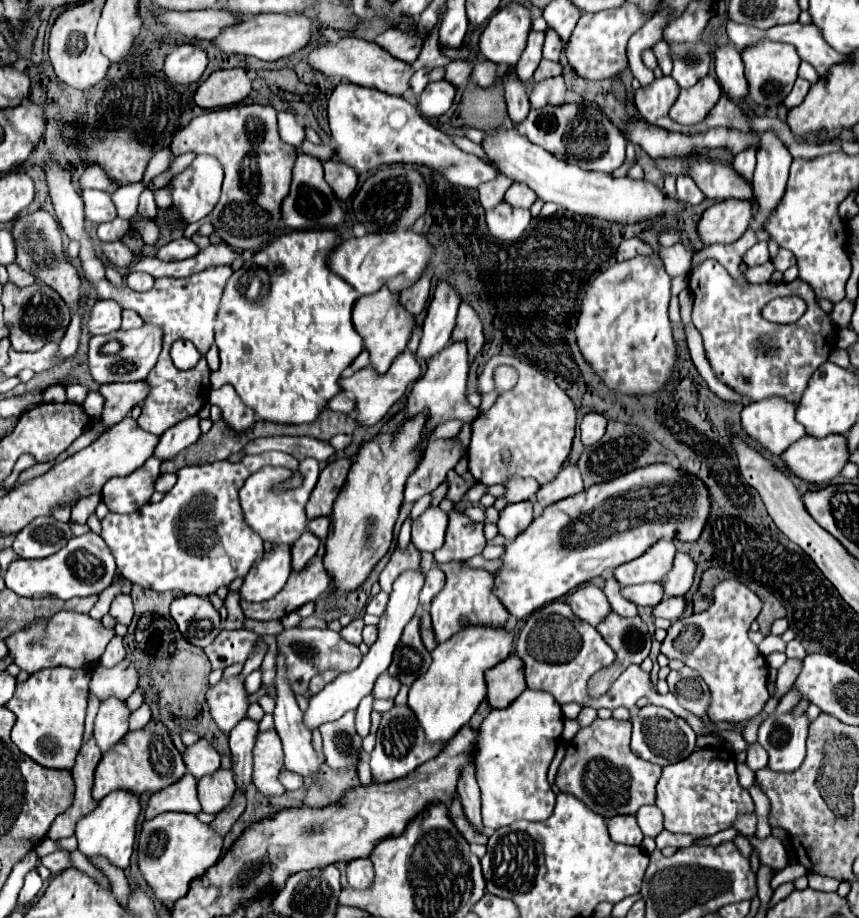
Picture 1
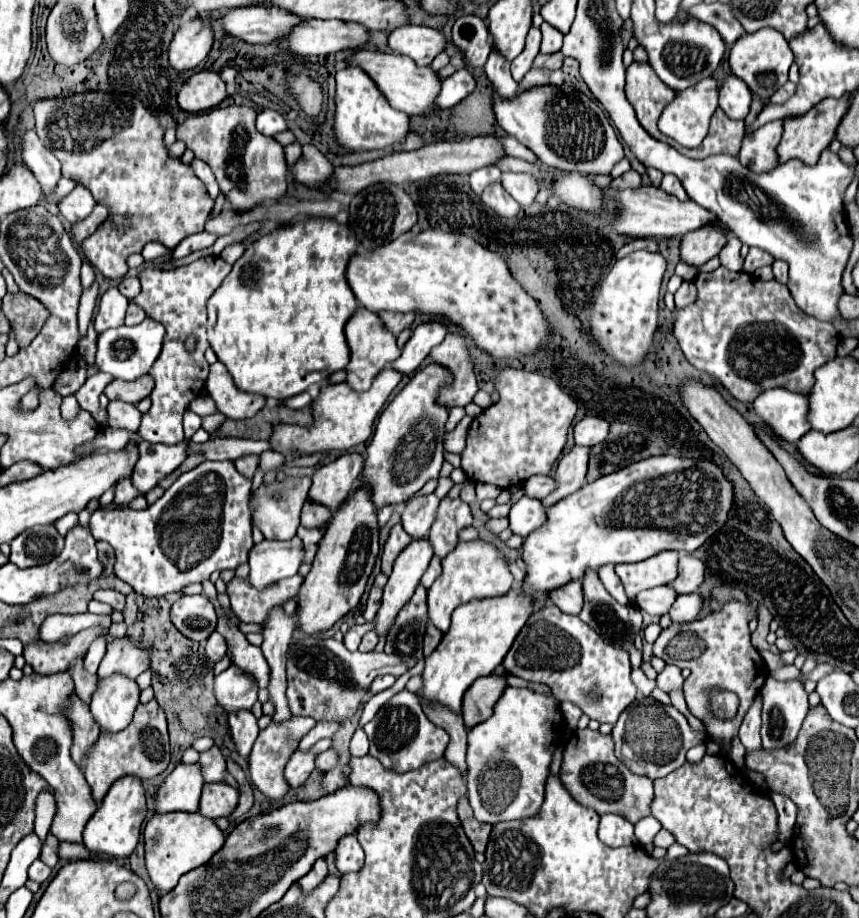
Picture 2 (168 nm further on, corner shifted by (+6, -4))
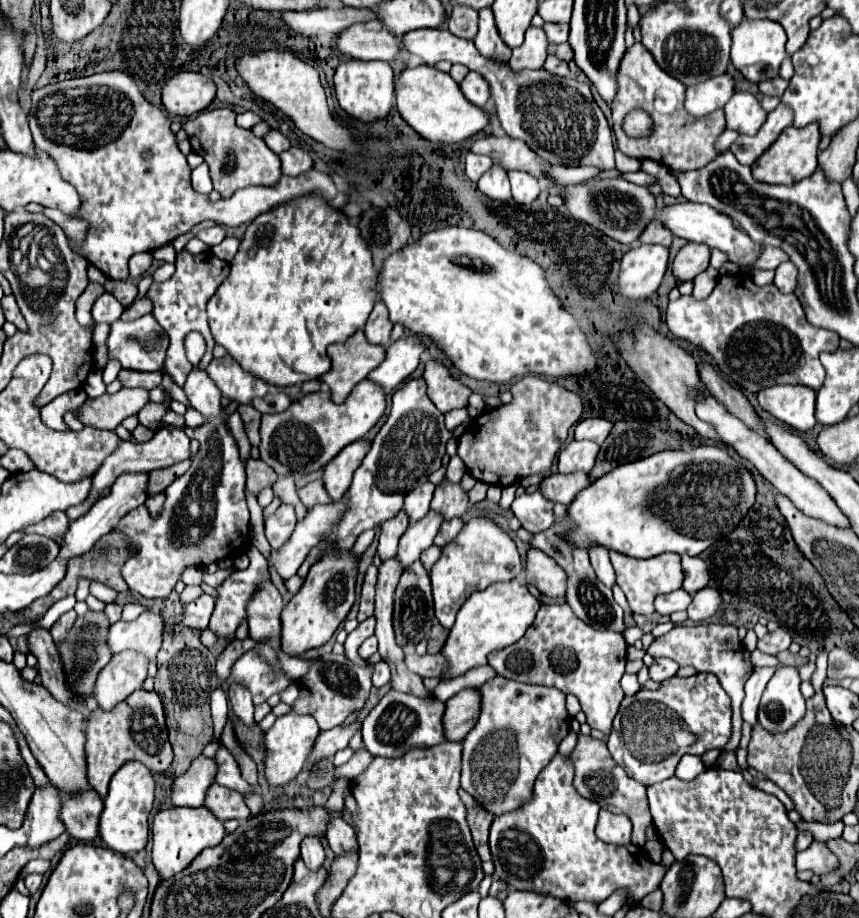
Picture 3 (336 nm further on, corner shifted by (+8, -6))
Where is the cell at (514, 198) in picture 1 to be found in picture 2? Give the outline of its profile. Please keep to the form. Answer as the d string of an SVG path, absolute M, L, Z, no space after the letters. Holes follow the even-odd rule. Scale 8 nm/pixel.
M502 172L502 186L520 206L530 206L540 190L538 180L534 176L516 172Z

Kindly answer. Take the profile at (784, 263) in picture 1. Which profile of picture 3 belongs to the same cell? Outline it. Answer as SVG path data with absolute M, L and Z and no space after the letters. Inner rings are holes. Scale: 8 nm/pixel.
M782 262L778 268L776 268L776 276L774 276L774 284L780 292L788 294L794 290L796 286L796 268L792 266L792 262Z

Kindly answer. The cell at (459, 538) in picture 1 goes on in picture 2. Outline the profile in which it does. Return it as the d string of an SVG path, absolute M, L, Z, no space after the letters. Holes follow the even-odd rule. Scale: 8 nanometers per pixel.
M442 498L436 520L430 528L430 542L434 554L444 558L448 552L452 552L458 544L458 532L466 526L472 526L470 506L460 498Z

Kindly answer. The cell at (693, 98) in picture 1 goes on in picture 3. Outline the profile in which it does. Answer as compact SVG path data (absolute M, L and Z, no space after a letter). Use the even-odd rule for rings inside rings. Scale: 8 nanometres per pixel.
M722 74L712 80L706 80L702 84L686 88L684 110L690 116L700 118L704 114L710 114L710 112L722 108L732 94L734 94L734 80L728 74Z

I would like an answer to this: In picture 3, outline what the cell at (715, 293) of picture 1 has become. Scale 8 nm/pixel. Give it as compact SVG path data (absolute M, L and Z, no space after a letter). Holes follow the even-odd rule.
M748 274L720 276L712 294L702 302L696 302L692 296L680 296L670 302L666 312L666 324L674 338L686 340L692 346L710 354L720 372L730 378L730 382L734 382L738 388L748 392L758 392L774 384L802 384L818 390L824 382L824 368L818 356L820 352L836 352L840 340L836 332L810 326L804 318L800 300L794 294L782 294L780 290L776 290L774 284L756 286Z

